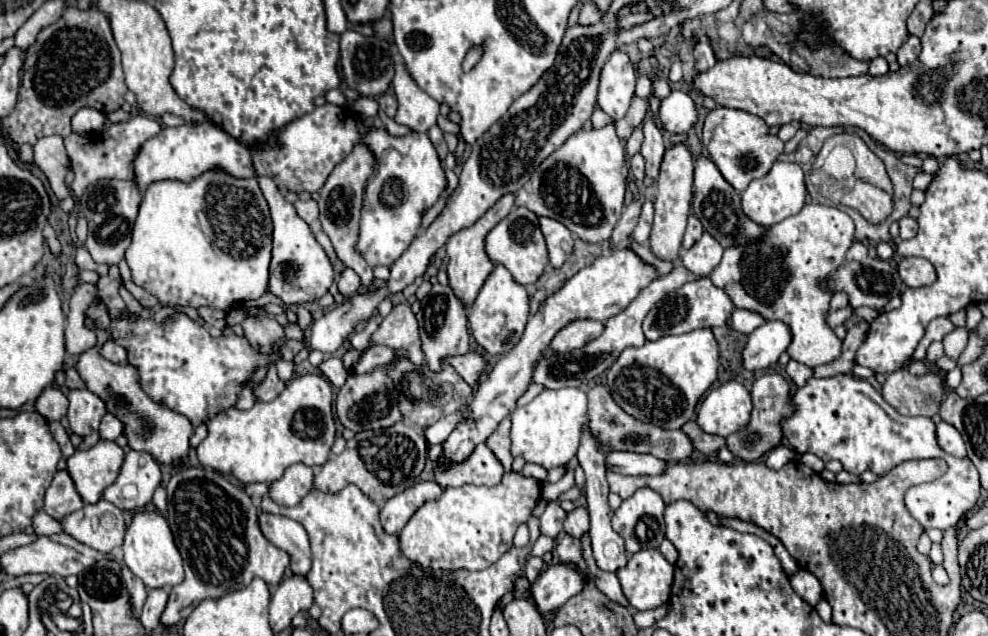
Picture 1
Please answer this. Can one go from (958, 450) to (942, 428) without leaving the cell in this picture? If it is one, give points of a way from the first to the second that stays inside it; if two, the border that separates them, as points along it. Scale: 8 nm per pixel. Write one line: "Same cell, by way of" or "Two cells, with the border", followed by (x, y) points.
Same cell, by way of (956, 444)

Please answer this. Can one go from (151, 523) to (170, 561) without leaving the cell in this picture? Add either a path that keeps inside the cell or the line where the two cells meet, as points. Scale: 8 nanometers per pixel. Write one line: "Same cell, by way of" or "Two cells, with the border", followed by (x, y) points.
Same cell, by way of (163, 542)

